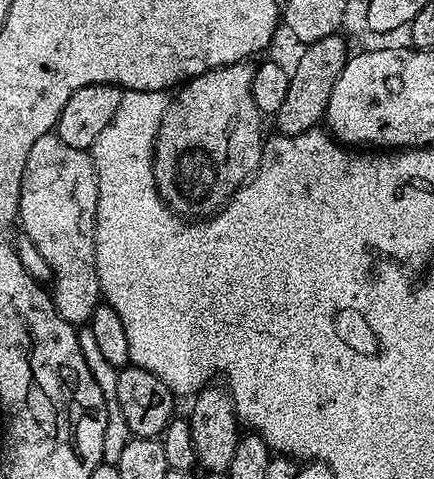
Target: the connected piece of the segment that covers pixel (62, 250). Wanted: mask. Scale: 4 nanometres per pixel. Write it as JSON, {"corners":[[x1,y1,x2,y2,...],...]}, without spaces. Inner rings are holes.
{"corners":[[56,133,39,137,39,141,31,145,31,153,25,162,25,172,19,193,19,227,23,234,31,237,31,241,35,243,35,249,43,253,43,261,51,265,53,304,59,317,63,317,63,321,74,325,88,324,93,318,93,310,103,299,95,265,95,237,93,236,98,197,97,174,93,156,89,151,71,149,71,145,66,145]]}

